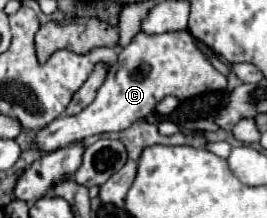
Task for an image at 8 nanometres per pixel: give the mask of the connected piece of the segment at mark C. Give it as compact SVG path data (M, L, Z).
M188 31L162 33L162 35L146 35L138 33L128 47L124 47L118 55L118 63L106 75L106 81L98 89L96 99L78 115L60 115L44 129L36 131L32 141L34 149L50 153L70 143L82 141L90 135L106 133L106 131L122 131L132 123L144 119L154 111L154 107L168 95L190 99L202 95L206 91L224 91L226 77L216 71L210 59L202 53L202 49L194 43L194 37Z

